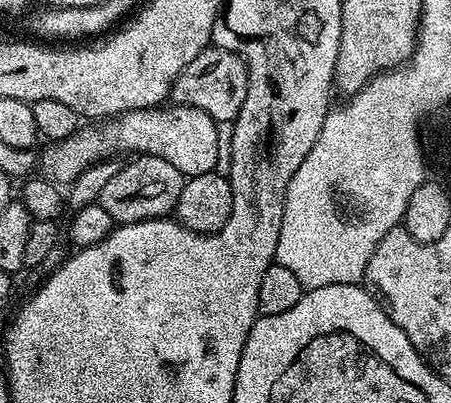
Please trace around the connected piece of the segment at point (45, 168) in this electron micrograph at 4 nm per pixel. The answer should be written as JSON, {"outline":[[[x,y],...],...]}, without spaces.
{"outline":[[[175,104],[153,109],[130,109],[99,125],[102,126],[81,128],[62,141],[47,144],[38,159],[41,174],[47,180],[68,185],[93,164],[130,151],[134,155],[167,159],[185,177],[214,171],[218,159],[218,124],[203,109]]]}

